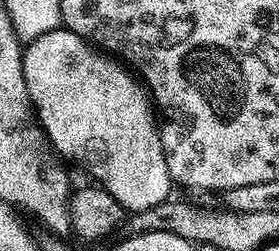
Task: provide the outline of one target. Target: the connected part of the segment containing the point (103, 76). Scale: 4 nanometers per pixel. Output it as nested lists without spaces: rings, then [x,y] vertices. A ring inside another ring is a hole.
[[[58,29],[43,33],[43,37],[28,44],[21,60],[27,93],[33,102],[37,121],[45,132],[46,140],[52,143],[54,151],[62,160],[84,169],[90,180],[96,181],[104,191],[111,193],[111,197],[115,197],[115,201],[119,201],[126,212],[151,209],[170,198],[171,180],[154,104],[146,88],[116,58],[102,53],[75,33]]]

